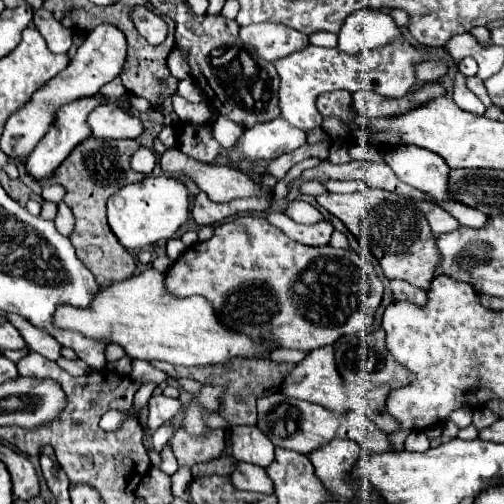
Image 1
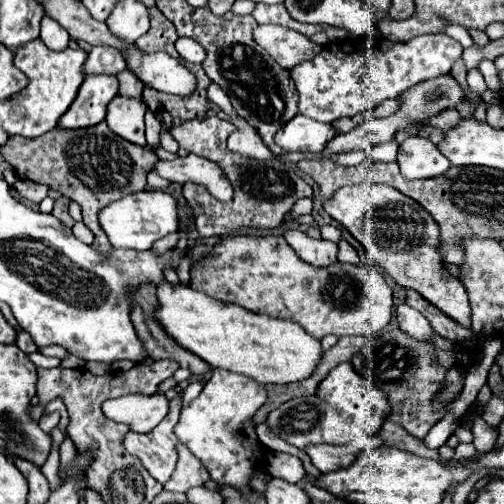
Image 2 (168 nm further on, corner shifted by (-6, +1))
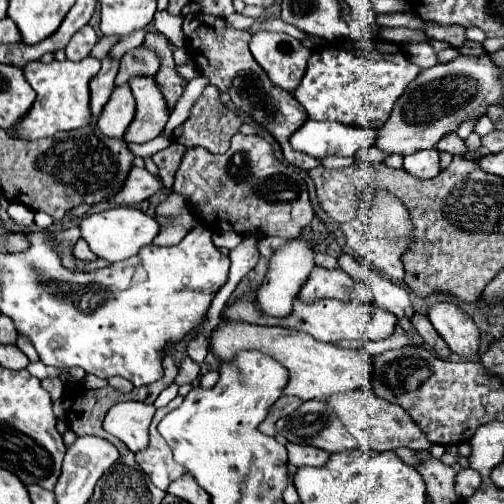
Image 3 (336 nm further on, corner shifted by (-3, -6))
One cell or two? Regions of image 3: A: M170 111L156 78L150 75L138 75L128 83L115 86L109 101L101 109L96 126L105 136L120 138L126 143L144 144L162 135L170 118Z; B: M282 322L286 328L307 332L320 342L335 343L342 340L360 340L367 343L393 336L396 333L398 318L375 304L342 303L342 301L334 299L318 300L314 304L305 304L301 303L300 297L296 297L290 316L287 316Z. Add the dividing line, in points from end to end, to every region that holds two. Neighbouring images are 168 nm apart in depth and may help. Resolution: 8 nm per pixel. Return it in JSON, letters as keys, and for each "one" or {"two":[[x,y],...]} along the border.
{"A":{"two":[[128,82],[130,92],[134,97],[135,113],[124,129],[122,138]]},"B":"one"}

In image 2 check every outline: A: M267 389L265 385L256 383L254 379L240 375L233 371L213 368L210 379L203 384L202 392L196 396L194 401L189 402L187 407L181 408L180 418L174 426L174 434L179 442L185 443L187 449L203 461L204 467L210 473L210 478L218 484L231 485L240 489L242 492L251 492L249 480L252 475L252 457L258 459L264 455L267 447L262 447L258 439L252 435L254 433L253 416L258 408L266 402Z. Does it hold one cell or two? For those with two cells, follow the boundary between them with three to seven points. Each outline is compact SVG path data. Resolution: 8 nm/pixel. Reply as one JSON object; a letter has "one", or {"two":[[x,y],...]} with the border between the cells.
{"A":"one"}

